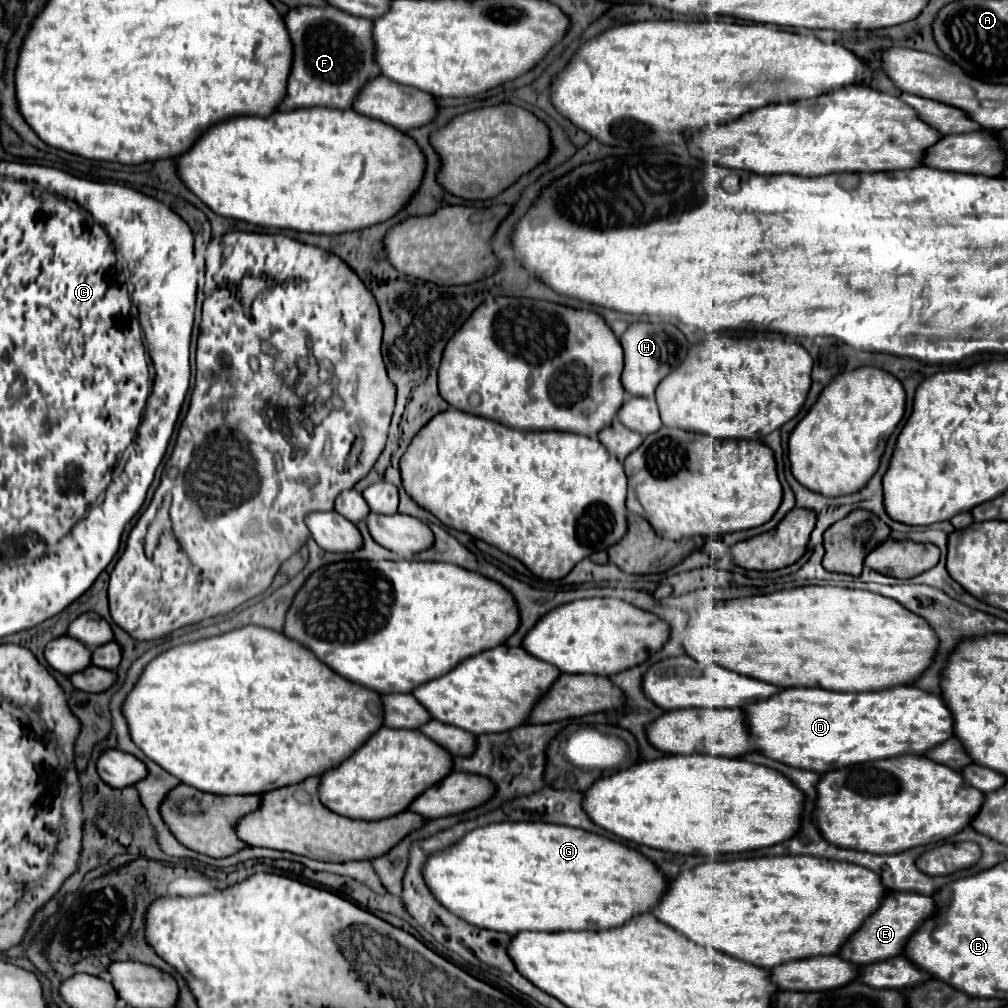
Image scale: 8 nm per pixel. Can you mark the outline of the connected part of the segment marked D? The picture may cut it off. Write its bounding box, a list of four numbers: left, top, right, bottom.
[744,686,954,774]

